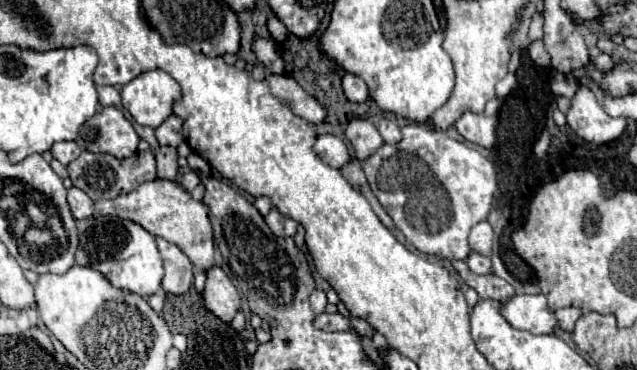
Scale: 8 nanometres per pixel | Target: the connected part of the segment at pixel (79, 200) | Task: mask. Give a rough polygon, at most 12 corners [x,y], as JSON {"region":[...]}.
{"region":[[80,188],[68,190],[68,204],[76,220],[96,212],[94,202]]}

